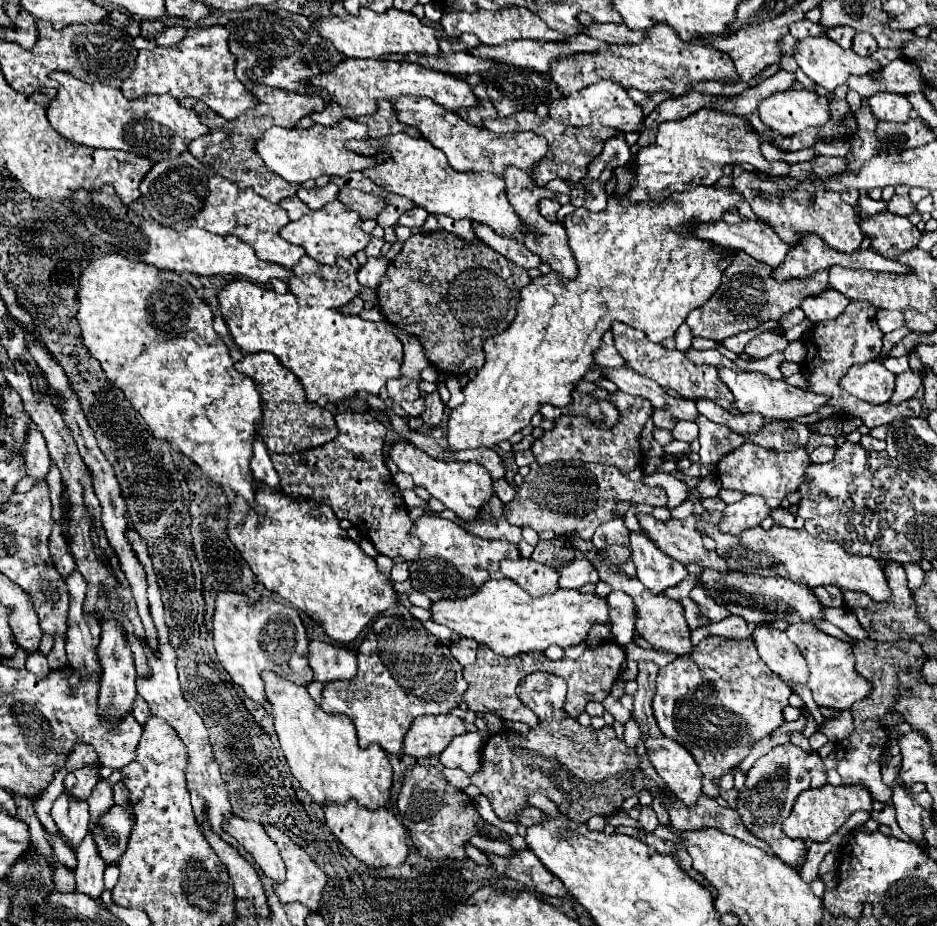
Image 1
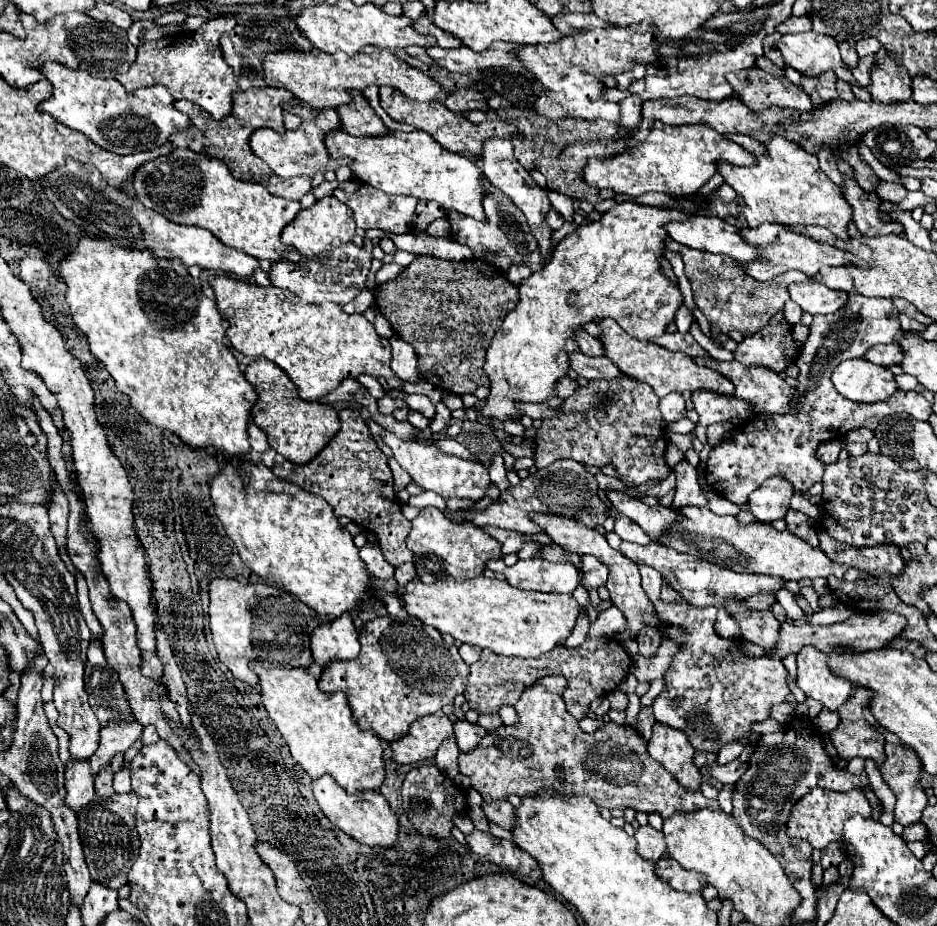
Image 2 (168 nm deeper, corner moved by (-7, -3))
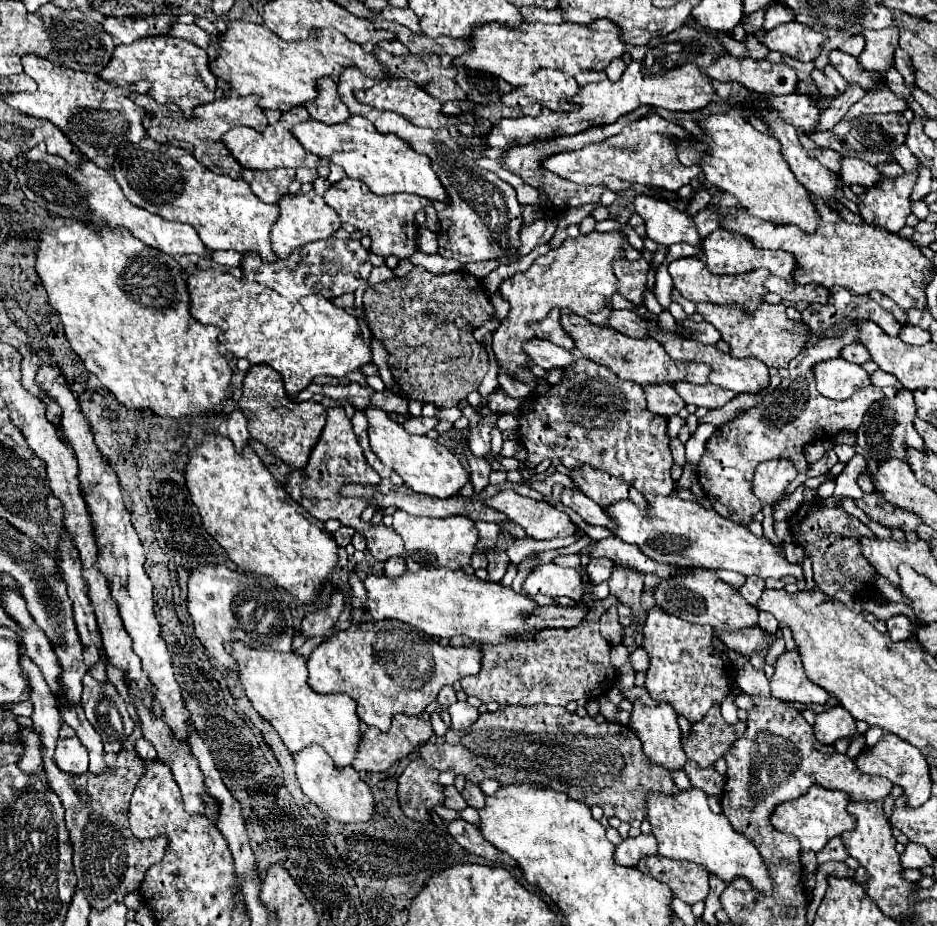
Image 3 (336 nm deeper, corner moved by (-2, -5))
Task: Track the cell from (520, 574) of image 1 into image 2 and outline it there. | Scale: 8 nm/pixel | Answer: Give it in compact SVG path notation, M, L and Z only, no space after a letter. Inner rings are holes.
M491 559L485 565L491 571L503 573L511 583L511 587L517 589L571 593L579 585L579 571L571 563L527 559L527 561L517 561L513 567L507 567L503 559Z

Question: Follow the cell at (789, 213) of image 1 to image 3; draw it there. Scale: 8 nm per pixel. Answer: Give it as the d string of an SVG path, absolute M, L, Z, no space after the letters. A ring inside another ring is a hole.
M738 109L710 115L700 127L704 129L704 137L698 143L678 143L678 159L682 165L692 165L692 159L696 159L694 163L700 163L704 177L720 191L734 195L746 213L770 223L796 225L806 233L814 233L820 221L818 207L812 203L806 187L800 185L786 165L774 137L756 131Z

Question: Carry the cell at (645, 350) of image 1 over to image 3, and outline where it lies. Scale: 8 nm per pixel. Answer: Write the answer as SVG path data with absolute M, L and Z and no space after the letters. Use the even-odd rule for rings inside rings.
M562 315L562 327L572 335L572 339L576 341L576 347L582 351L584 357L612 369L618 377L634 381L642 387L660 385L660 383L678 383L678 381L688 381L696 385L708 383L708 375L710 375L708 365L672 361L670 355L662 349L662 343L658 343L656 339L632 339L610 327L602 329L580 315Z

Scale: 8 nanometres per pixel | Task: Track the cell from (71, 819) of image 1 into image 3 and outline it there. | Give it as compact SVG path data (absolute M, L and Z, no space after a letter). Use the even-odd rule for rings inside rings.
M78 737L58 739L54 763L64 773L84 775L84 773L88 773L88 751L86 751L86 747L82 747Z

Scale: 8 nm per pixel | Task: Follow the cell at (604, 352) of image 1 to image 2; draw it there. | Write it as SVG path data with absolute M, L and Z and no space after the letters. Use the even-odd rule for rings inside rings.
M575 329L575 341L579 343L579 351L591 357L601 357L603 355L603 345L599 343L599 339L591 337L587 331L583 329Z

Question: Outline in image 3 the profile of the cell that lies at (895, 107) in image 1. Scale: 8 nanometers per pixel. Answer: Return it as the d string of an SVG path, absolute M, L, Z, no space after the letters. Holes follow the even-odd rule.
M888 27L880 31L864 31L866 47L860 53L858 61L864 69L880 73L878 87L886 87L884 73L888 73L890 67L894 67L894 51L898 47L898 27Z

